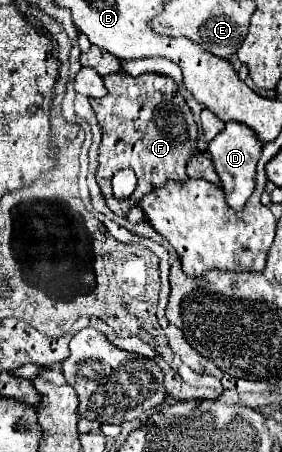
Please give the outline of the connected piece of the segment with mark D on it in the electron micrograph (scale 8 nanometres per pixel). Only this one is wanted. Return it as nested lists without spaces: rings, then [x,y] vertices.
[[[232,121],[226,125],[226,129],[216,139],[208,143],[208,151],[212,153],[212,163],[222,181],[220,187],[224,191],[228,207],[232,207],[234,211],[240,211],[256,187],[256,181],[254,181],[256,163],[262,153],[262,145],[260,141],[256,141],[256,133],[252,133],[246,125]]]

